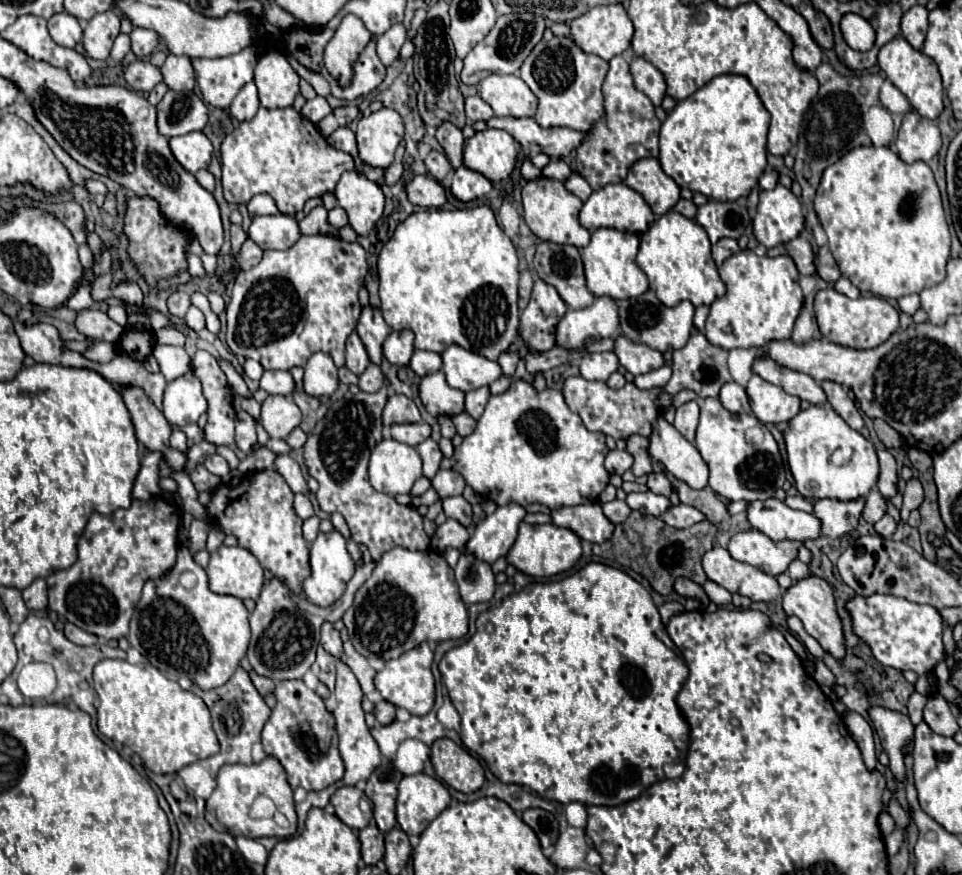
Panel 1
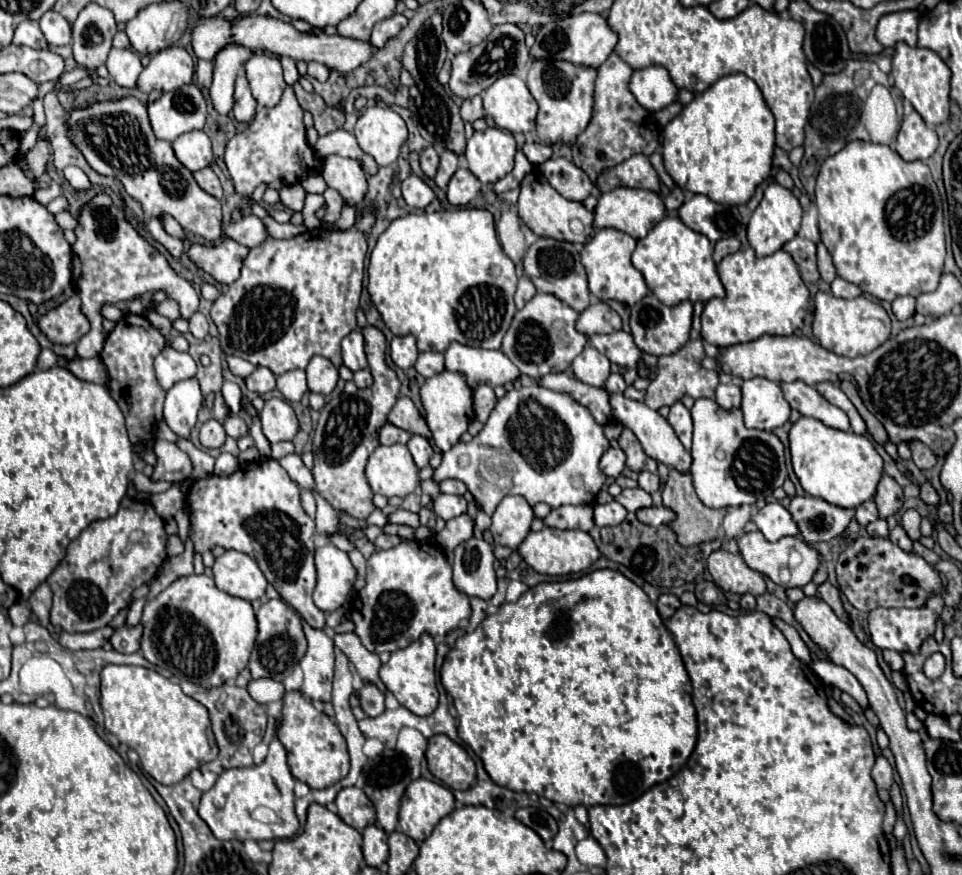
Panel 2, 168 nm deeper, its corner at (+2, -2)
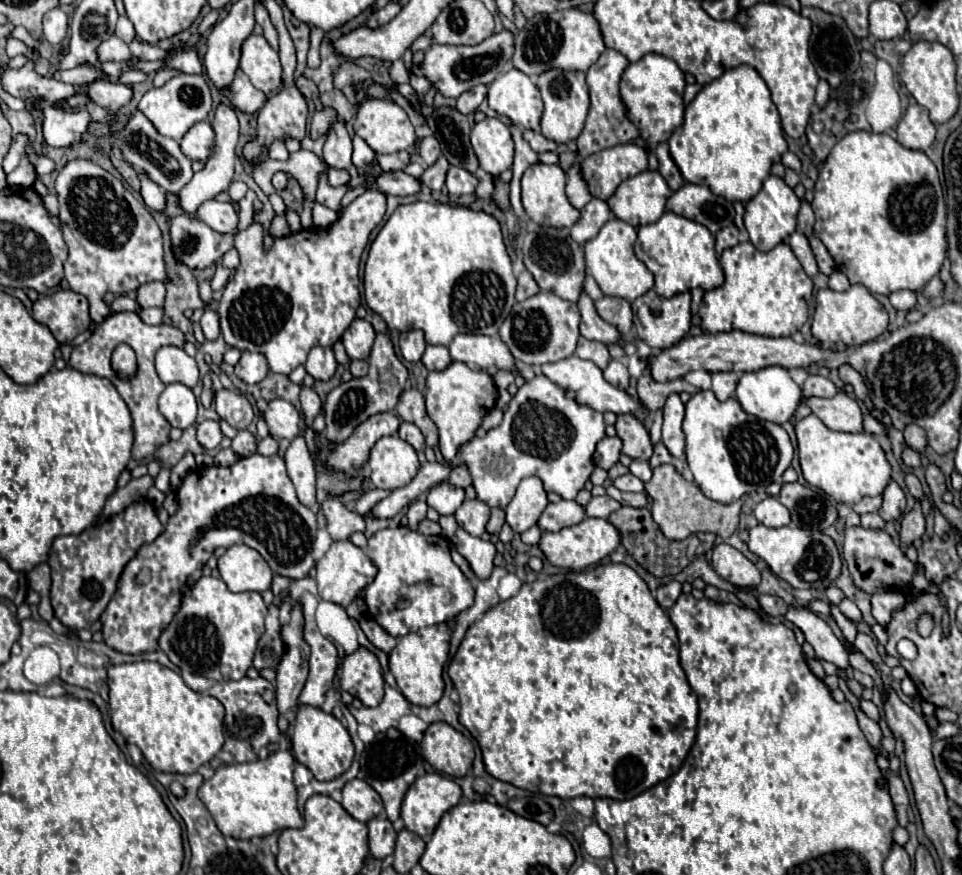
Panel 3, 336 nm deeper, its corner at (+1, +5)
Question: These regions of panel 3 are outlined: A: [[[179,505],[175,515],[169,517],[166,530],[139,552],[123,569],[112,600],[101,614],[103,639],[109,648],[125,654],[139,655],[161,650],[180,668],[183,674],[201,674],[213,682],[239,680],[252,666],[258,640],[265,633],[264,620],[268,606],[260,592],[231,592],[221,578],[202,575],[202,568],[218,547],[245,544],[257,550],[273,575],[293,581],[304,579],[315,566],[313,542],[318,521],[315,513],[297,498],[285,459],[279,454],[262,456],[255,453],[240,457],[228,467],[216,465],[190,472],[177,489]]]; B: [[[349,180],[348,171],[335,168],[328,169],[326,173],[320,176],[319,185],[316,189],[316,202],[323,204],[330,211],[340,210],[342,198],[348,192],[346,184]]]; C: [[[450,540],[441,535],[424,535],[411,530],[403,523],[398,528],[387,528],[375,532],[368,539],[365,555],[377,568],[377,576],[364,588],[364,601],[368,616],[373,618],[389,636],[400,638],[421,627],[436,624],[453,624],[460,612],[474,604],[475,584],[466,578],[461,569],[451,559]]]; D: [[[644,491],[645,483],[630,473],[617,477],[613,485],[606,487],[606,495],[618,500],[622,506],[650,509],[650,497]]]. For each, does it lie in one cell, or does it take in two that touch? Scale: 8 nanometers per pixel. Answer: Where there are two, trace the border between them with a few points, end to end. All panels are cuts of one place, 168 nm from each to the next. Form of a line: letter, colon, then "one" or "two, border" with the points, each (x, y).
A: two, border (201, 574), (184, 591), (176, 612), (162, 628), (157, 639), (158, 649)
B: two, border (326, 172), (327, 182), (330, 185), (334, 187), (345, 185)
C: one
D: two, border (613, 486), (622, 491), (643, 493)

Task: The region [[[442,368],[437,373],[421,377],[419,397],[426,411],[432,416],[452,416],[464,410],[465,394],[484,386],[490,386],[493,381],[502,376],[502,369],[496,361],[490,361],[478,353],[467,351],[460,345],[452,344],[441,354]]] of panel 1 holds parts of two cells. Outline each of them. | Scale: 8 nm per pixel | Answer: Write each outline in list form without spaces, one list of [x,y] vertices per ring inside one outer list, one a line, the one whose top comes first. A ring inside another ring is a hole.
[[[449,345],[442,352],[441,358],[441,370],[447,384],[464,394],[480,387],[490,386],[503,375],[501,366],[496,361],[467,351],[460,345]]]
[[[442,370],[421,377],[419,397],[432,416],[452,416],[464,410],[465,394],[447,384]]]

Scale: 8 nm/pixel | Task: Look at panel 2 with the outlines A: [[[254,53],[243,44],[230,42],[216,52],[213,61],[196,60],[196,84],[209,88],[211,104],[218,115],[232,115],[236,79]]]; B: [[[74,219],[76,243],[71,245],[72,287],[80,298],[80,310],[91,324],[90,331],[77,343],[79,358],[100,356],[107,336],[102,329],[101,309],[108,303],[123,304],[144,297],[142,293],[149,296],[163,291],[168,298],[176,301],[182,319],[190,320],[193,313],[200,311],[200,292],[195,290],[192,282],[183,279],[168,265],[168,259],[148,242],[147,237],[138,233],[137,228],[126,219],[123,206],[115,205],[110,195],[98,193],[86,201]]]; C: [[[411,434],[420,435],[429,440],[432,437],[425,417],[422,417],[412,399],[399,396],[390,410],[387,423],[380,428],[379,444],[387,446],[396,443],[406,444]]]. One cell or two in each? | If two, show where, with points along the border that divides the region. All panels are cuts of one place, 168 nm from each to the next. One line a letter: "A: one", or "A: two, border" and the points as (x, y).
A: two, border (213, 61), (211, 74), (209, 87)
B: one
C: two, border (387, 422), (389, 421), (411, 433)

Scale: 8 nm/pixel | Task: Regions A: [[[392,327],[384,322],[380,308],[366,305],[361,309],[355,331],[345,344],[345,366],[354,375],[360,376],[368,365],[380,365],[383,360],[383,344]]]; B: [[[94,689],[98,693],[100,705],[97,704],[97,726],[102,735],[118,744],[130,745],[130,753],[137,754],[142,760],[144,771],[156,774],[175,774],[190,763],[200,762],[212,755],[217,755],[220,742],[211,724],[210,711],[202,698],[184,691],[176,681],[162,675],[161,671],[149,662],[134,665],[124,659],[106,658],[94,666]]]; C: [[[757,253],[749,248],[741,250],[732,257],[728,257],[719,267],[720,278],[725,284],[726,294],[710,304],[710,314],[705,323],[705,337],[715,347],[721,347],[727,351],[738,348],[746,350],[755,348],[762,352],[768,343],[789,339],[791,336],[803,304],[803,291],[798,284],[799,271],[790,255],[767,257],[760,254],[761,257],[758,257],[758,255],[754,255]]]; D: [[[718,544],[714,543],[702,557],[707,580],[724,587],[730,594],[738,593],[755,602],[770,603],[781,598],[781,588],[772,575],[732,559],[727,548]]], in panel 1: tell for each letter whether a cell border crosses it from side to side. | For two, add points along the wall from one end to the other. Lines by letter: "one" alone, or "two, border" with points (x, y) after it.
A: two, border (355, 329), (363, 345), (370, 361)
B: one
C: one
D: one

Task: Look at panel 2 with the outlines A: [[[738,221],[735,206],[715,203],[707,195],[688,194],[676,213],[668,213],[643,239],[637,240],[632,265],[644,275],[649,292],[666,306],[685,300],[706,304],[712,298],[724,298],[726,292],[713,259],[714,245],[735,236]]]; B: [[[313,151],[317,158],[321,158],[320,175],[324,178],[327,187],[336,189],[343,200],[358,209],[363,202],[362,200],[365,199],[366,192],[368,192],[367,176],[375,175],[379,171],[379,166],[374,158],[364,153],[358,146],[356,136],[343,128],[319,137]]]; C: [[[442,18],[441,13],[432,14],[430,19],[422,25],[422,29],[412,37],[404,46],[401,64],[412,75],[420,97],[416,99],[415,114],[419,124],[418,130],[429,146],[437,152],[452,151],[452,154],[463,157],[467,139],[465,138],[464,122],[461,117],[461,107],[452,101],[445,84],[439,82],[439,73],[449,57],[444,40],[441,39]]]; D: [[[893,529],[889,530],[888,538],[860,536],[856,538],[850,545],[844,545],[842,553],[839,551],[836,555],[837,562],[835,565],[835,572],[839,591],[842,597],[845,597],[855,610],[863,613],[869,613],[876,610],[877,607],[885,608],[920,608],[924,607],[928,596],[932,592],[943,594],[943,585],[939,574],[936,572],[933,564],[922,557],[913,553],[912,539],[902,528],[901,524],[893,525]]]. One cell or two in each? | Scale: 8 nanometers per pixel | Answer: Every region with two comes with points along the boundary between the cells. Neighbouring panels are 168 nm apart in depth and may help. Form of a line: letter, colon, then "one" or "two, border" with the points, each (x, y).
A: two, border (676, 213), (689, 228), (703, 234), (713, 245)
B: two, border (320, 157), (335, 153), (353, 158), (367, 175)
C: one
D: two, border (887, 538), (904, 550), (912, 552)

